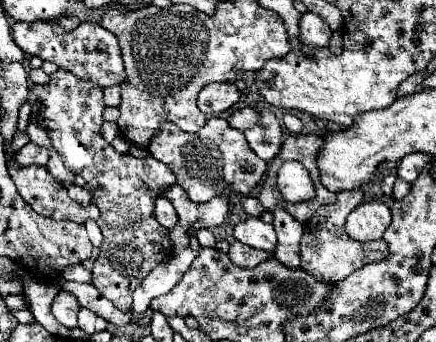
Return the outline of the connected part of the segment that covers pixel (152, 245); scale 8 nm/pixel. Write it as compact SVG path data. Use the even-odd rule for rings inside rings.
M57 69L51 75L51 81L47 85L33 85L31 93L37 101L41 102L41 125L51 133L51 141L57 153L63 157L65 167L87 181L93 201L101 211L97 225L103 233L103 243L99 247L99 257L95 259L95 265L93 265L93 285L119 311L131 311L133 291L141 285L141 281L149 275L151 269L155 269L163 259L171 255L169 231L157 223L153 209L155 209L155 199L161 197L161 193L167 187L175 185L175 175L167 165L163 165L151 155L139 159L139 157L133 157L131 153L117 153L101 137L99 127L103 123L101 115L105 109L103 89L99 89L97 85L91 85L91 81L79 81L77 77L73 77L73 73L67 73L65 69Z

